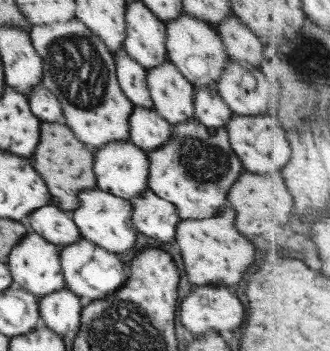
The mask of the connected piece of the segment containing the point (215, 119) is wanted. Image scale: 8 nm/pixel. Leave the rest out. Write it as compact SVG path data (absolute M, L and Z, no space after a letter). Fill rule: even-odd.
M214 86L194 87L192 116L203 126L211 129L224 127L231 115Z

